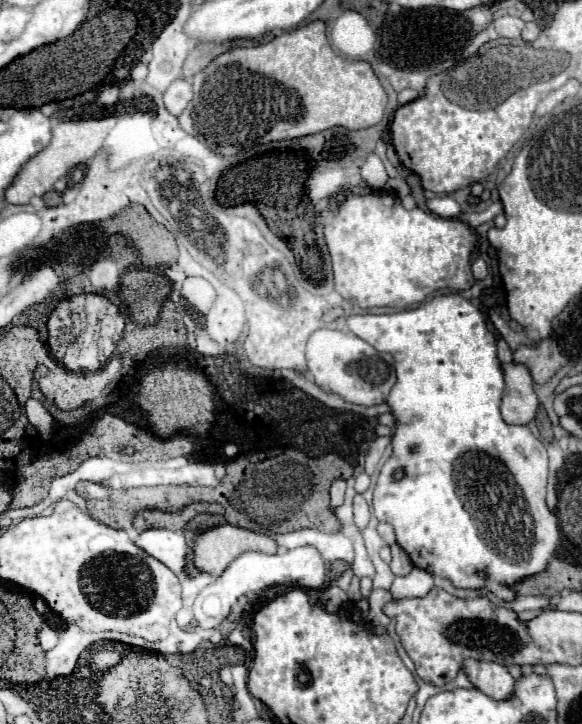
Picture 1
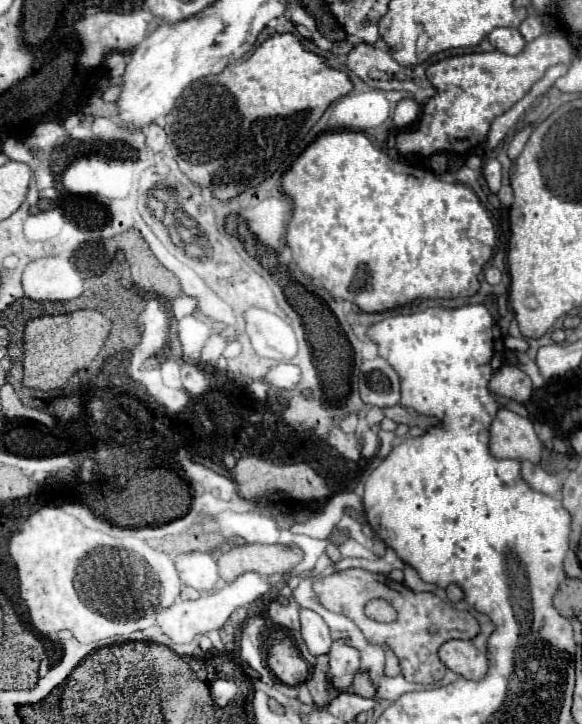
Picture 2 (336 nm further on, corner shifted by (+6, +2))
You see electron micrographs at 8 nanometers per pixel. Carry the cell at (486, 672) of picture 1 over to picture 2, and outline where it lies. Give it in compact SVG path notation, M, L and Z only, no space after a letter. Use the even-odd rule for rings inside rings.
M450 640L438 650L440 660L452 672L468 678L480 680L488 672L488 658L470 640Z

